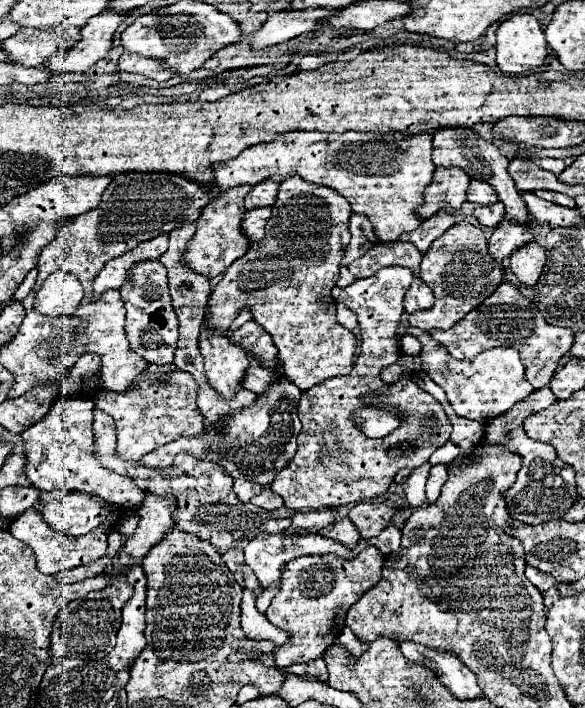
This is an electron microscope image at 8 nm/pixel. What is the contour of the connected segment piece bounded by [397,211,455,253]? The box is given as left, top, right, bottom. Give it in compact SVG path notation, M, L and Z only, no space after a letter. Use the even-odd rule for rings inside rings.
M439 211L439 213L435 213L433 217L423 219L423 223L421 223L419 229L415 229L415 231L411 231L411 233L405 233L405 235L399 237L397 241L415 243L421 253L427 253L427 249L431 247L431 243L433 243L437 237L441 237L453 223L455 223L455 219L453 219L447 211Z

